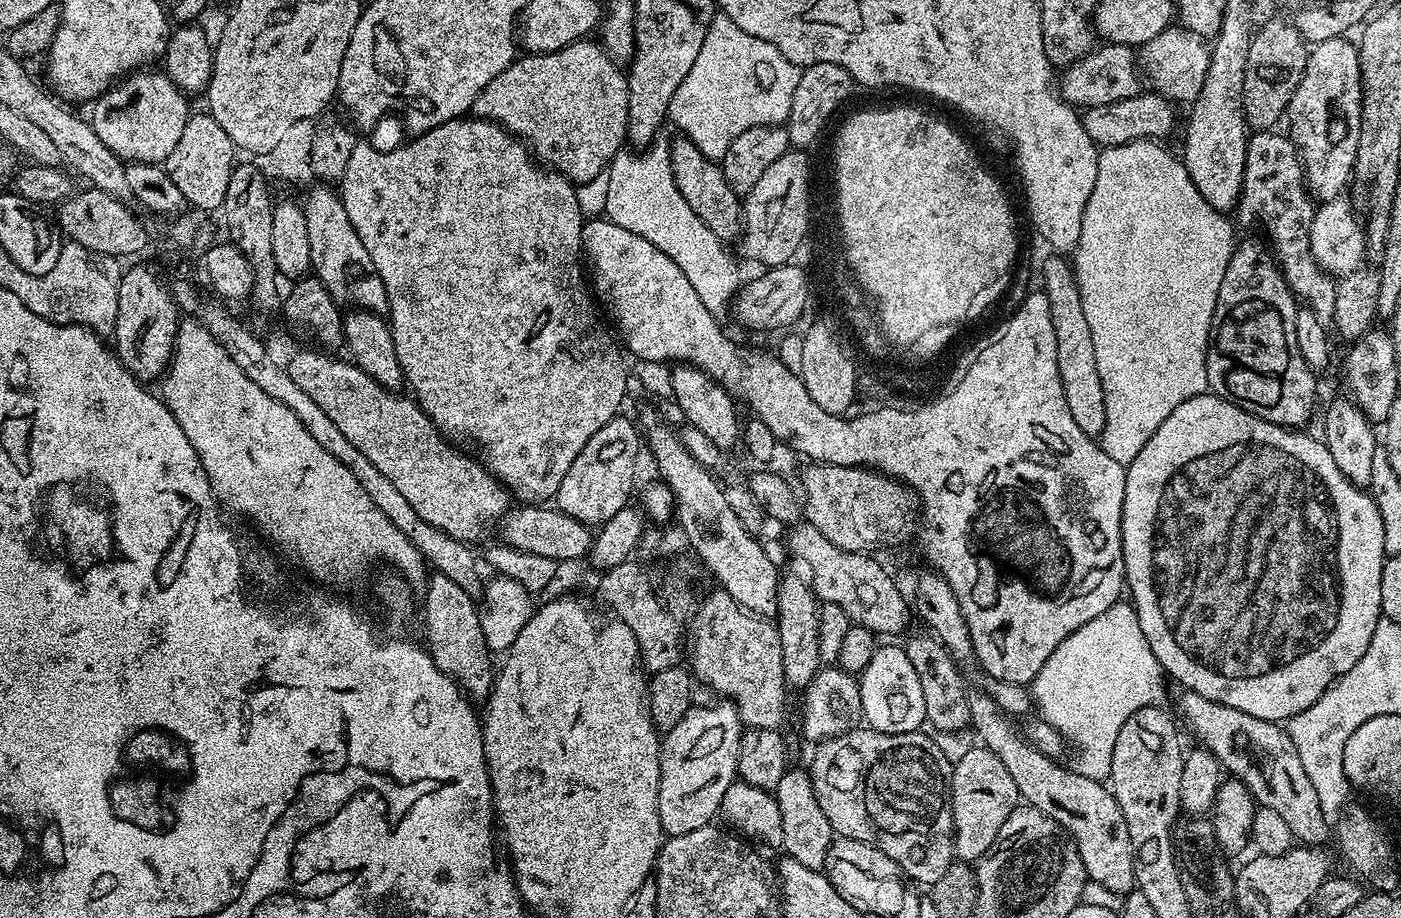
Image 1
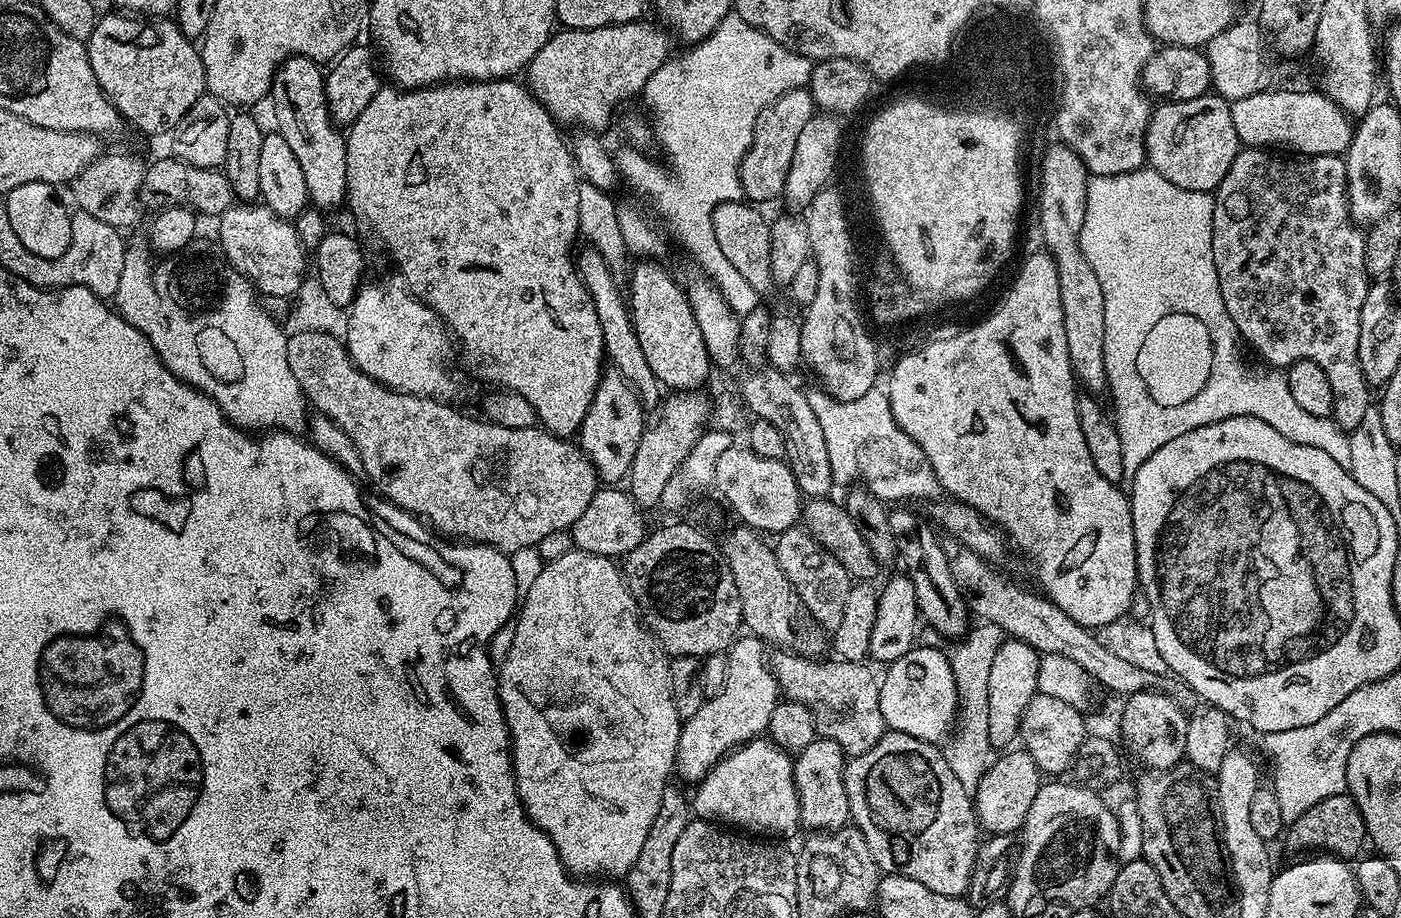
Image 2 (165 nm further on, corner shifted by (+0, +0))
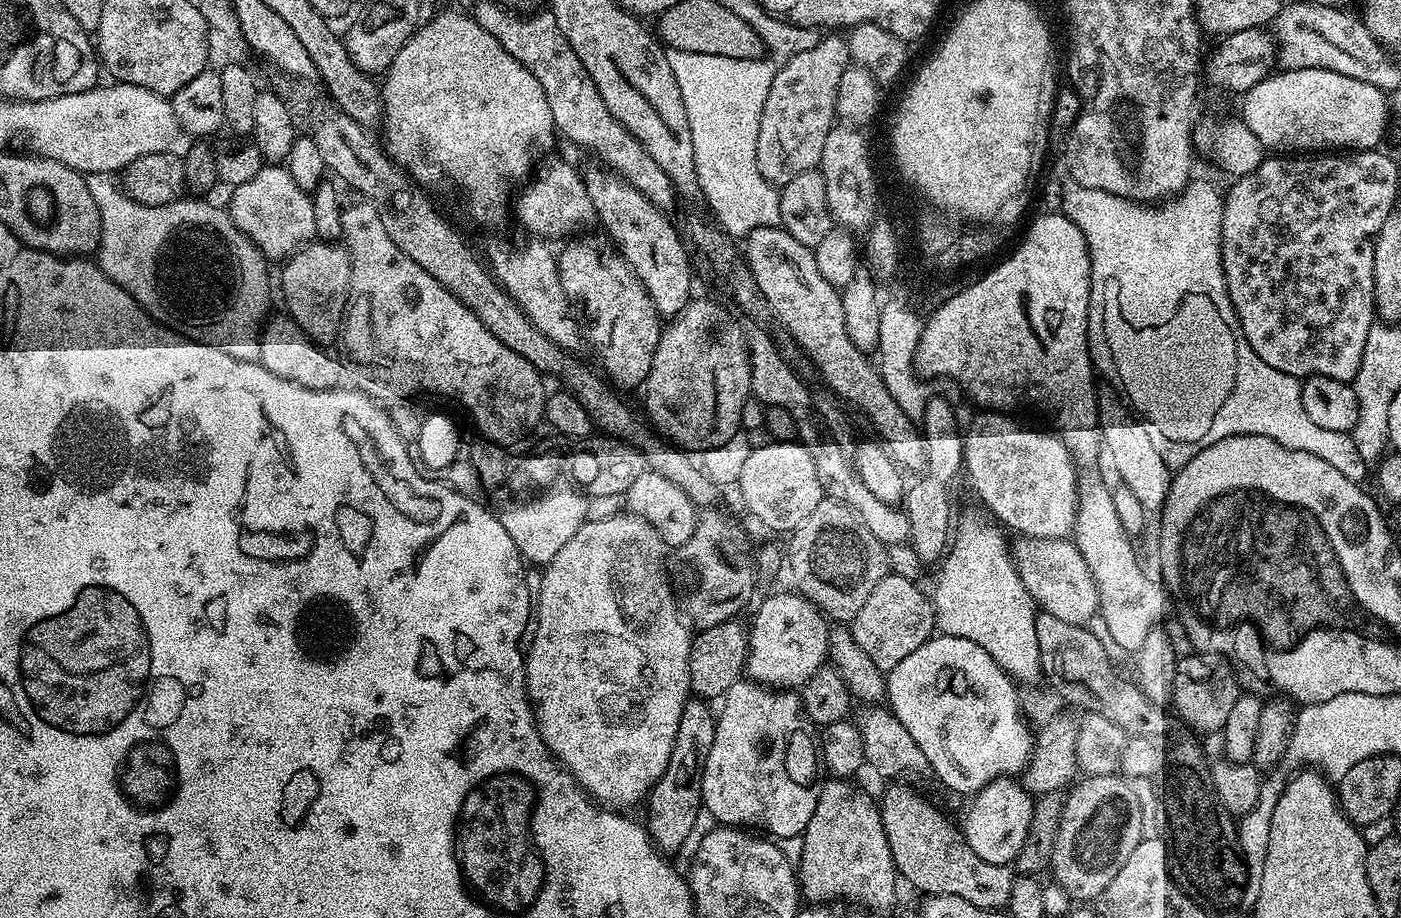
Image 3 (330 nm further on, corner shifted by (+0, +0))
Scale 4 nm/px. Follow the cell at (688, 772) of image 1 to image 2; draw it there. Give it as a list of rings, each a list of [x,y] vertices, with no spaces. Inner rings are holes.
[[[744,634],[732,641],[726,653],[728,665],[724,668],[720,693],[709,695],[698,714],[683,721],[676,747],[674,772],[677,777],[699,782],[737,746],[767,733],[770,714],[774,714],[782,693],[766,652],[764,656],[764,648],[765,641],[753,634]]]

